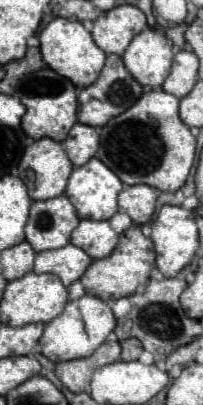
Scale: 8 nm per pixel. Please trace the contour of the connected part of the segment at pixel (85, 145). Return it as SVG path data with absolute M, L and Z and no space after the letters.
M76 122L72 126L72 130L68 132L68 138L64 142L68 158L74 166L84 166L90 158L94 158L98 152L98 144L100 144L98 130L92 126L80 124L80 122Z

